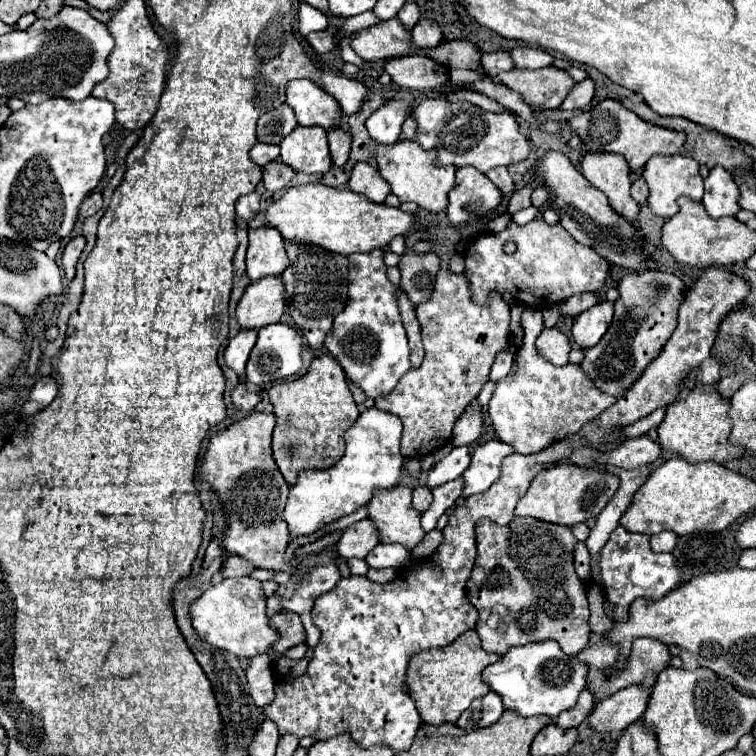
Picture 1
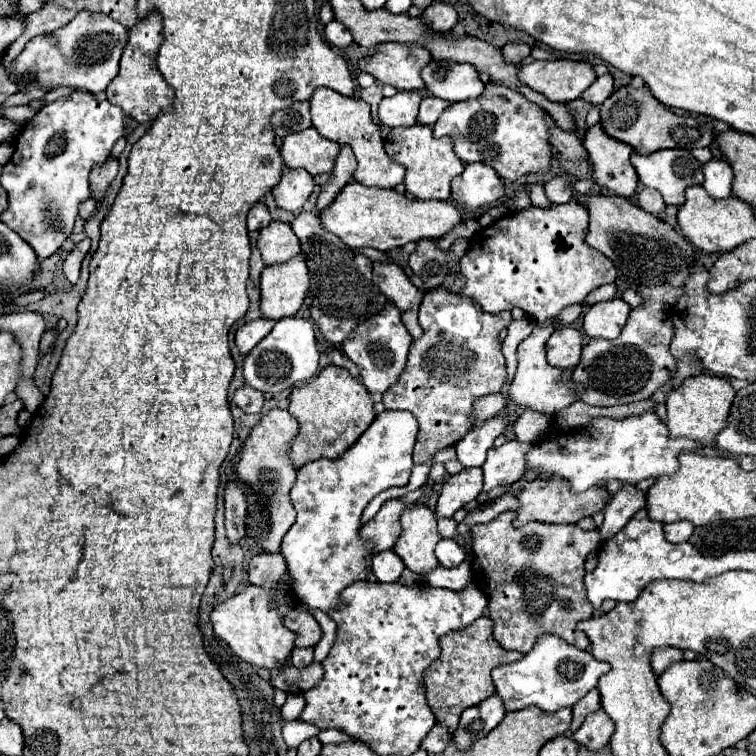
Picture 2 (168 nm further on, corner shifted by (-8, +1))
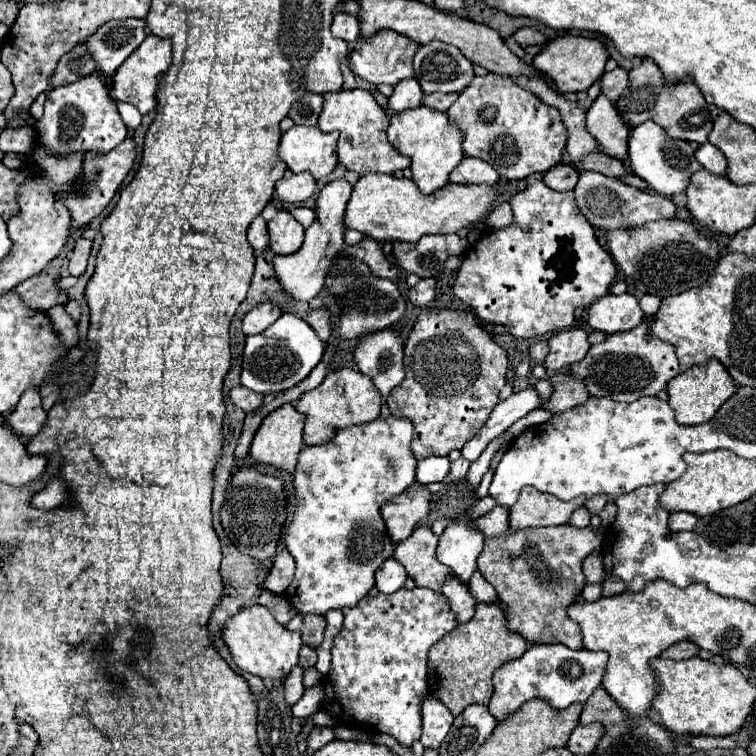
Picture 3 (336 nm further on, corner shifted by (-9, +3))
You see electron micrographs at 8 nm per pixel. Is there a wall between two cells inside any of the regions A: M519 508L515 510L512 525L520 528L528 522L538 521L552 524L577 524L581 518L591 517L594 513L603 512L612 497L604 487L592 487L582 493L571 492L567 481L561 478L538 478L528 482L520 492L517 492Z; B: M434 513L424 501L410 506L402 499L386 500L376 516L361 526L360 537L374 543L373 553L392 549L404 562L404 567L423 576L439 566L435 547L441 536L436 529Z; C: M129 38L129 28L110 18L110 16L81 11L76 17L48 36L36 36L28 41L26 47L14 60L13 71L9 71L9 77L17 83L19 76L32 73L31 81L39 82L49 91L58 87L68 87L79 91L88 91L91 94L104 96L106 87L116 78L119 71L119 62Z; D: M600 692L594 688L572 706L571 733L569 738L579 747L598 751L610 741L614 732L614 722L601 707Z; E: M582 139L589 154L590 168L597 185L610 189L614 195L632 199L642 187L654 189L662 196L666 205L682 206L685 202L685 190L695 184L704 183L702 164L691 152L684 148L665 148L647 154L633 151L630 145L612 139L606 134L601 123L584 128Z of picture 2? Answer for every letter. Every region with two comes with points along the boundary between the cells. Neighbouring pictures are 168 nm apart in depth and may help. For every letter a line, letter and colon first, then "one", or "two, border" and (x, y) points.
A: one
B: two, border (410, 506), (401, 514), (400, 524), (402, 531), (390, 548)
C: one
D: two, border (601, 707), (592, 711), (571, 732)
E: two, border (633, 151), (629, 156), (629, 162), (635, 171), (640, 186)

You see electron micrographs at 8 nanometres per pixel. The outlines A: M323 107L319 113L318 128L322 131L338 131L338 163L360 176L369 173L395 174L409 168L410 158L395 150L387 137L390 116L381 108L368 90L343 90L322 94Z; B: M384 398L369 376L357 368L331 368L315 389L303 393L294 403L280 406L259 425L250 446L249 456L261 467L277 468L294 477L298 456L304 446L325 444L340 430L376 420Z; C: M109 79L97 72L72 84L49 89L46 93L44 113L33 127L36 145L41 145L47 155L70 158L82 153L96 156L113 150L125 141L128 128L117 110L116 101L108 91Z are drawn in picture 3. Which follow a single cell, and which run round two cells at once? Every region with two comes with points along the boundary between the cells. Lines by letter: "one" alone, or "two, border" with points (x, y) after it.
A: one
B: two, border (294, 403), (293, 405), (304, 415), (301, 435), (304, 445)
C: one

